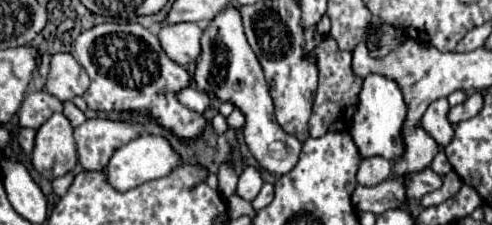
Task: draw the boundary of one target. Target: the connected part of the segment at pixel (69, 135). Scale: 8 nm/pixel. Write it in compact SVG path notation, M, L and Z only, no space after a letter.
M53 113L37 131L33 149L35 169L49 179L61 177L77 165L77 147L73 127L63 113Z

